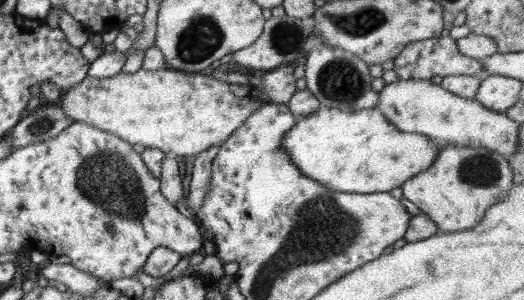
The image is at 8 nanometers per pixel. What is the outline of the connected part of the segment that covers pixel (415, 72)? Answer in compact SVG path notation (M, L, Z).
M445 33L441 37L410 42L394 60L394 71L401 80L430 80L435 76L443 78L451 75L481 76L483 75L482 60L464 56L459 52L456 41Z

